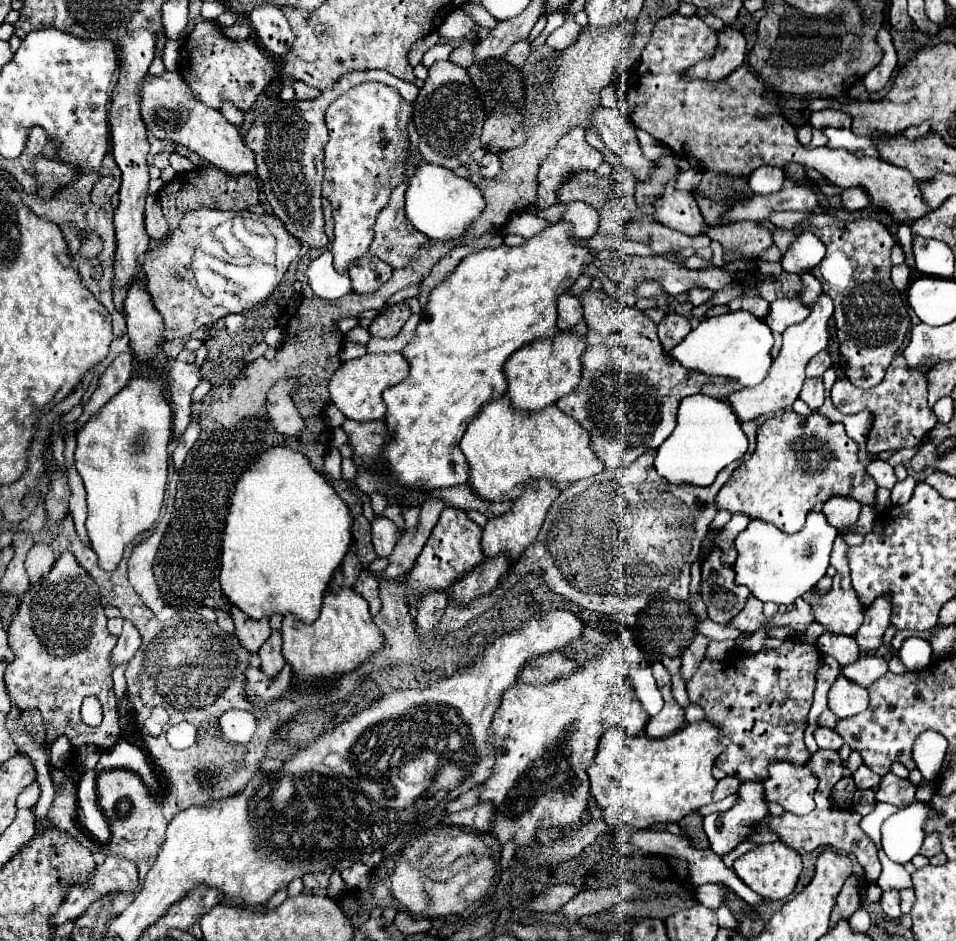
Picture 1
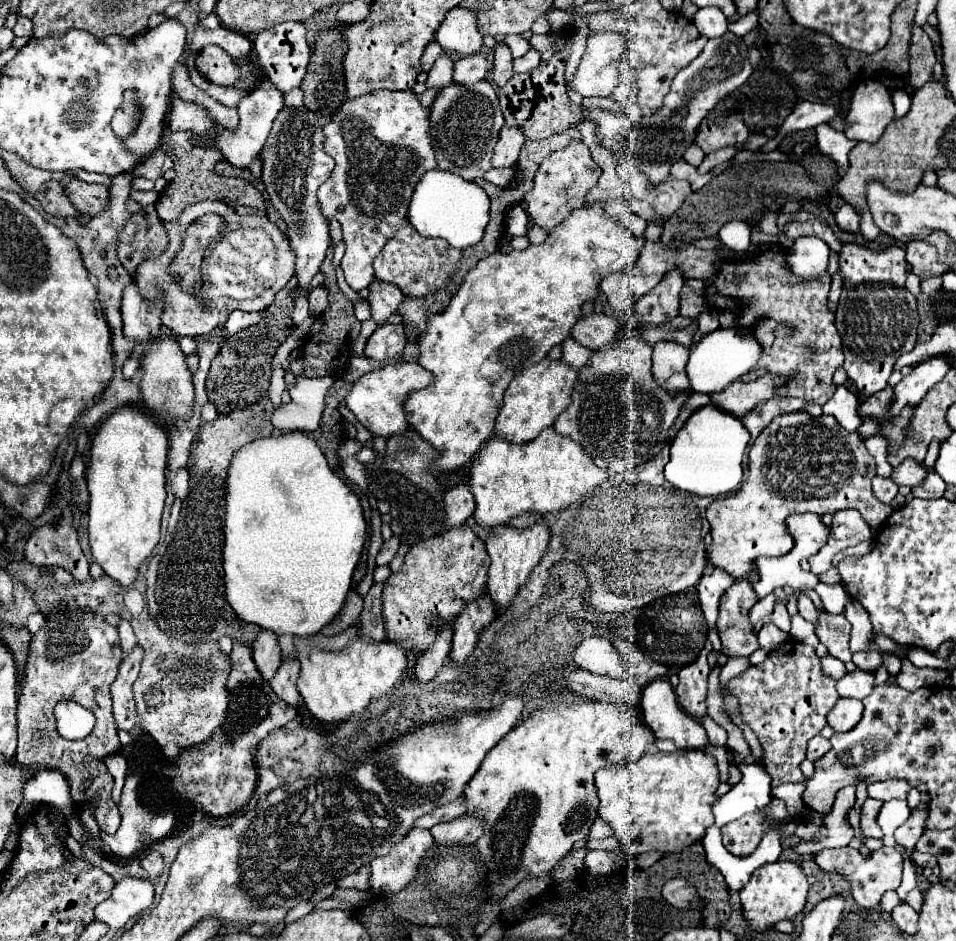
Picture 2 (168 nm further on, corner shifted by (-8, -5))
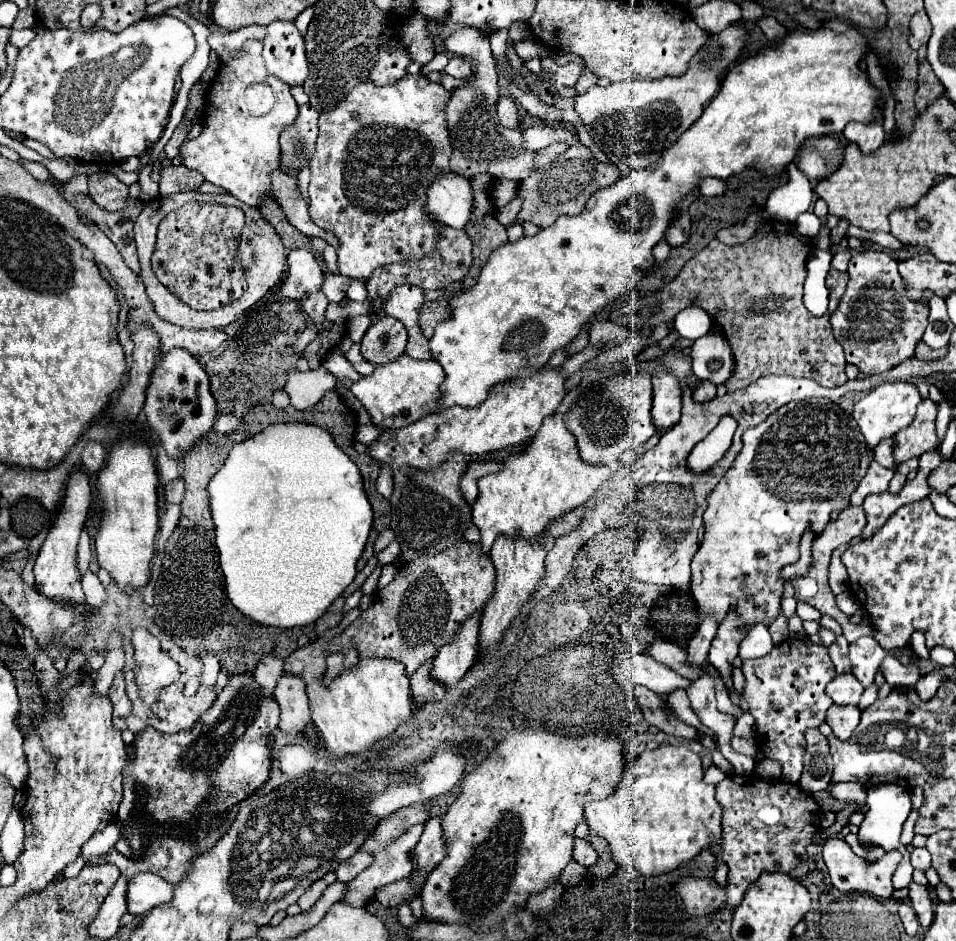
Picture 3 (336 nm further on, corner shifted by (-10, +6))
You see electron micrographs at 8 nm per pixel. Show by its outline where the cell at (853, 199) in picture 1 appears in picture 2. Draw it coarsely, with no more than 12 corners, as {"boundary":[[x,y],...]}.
{"boundary":[[847,203],[835,213],[845,231],[859,231],[861,215]]}

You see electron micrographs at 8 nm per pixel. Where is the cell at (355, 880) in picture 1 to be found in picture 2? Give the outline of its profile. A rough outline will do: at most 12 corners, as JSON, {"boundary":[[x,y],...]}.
{"boundary":[[371,867],[343,877],[339,887],[371,891]]}

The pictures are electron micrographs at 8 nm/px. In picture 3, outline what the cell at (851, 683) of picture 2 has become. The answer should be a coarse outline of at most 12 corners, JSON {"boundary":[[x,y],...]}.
{"boundary":[[843,674],[827,684],[837,706],[859,704],[863,686]]}

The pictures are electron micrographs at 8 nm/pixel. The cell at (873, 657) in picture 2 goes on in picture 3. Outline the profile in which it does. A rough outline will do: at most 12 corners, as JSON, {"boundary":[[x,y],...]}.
{"boundary":[[865,636],[849,644],[855,678],[873,684],[887,652]]}

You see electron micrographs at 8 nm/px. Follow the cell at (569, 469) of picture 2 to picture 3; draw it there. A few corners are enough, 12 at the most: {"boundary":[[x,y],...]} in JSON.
{"boundary":[[565,414],[479,480],[473,522],[541,540],[611,478],[583,464]]}

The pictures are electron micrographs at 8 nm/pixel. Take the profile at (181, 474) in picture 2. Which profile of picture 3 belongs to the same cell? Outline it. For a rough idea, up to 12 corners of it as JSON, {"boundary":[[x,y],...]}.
{"boundary":[[177,478],[165,488],[165,500],[181,504],[185,484]]}

